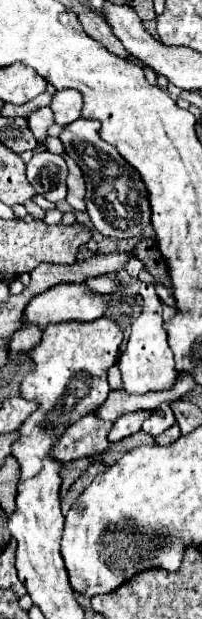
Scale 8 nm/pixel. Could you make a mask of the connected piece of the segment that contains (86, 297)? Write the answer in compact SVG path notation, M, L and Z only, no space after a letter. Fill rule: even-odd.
M59 283L39 295L35 295L23 311L23 325L35 325L41 331L47 329L51 323L65 323L65 321L95 321L103 317L107 311L107 295L97 295L89 291L85 283Z

